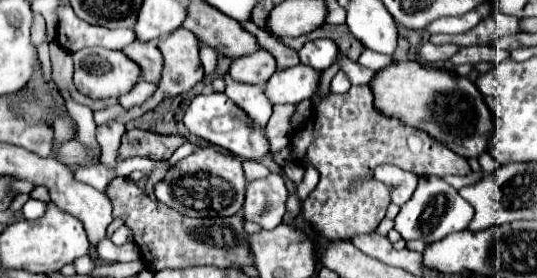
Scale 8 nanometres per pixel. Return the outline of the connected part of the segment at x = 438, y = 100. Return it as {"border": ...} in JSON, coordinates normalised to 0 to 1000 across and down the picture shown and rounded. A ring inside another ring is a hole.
{"border":[[[745,219],[715,255],[704,255],[689,291],[700,385],[719,414],[737,414],[752,442],[793,471],[834,536],[875,572],[909,543],[920,478],[920,435],[901,349],[879,291],[857,270],[838,270],[831,248],[790,234],[778,219]]]}

